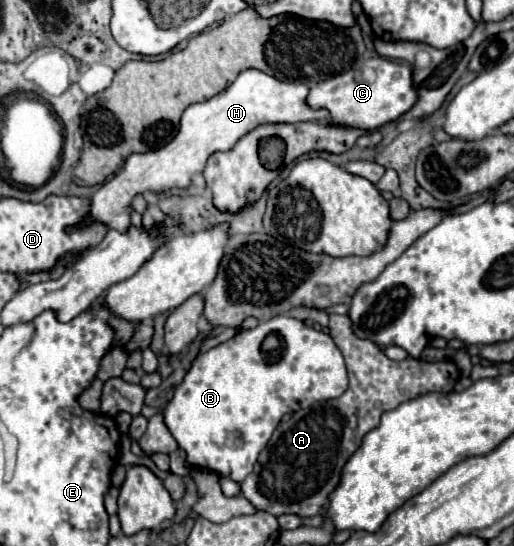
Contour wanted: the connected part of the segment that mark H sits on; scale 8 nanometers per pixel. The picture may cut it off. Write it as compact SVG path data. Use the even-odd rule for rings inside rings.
M260 70L240 72L238 78L220 94L212 96L206 102L192 104L186 108L180 122L180 132L170 144L154 152L132 154L126 160L124 170L120 170L114 178L106 180L98 188L98 192L92 196L90 218L108 224L114 230L124 232L130 226L130 212L132 212L130 202L136 194L146 190L162 192L174 186L188 188L192 182L192 174L204 170L210 154L230 150L238 142L238 138L242 138L242 134L248 134L258 124L268 124L268 122L296 124L296 122L308 122L308 120L314 120L314 122L328 120L330 112L326 108L308 106L306 102L308 92L310 92L308 84L282 82Z

